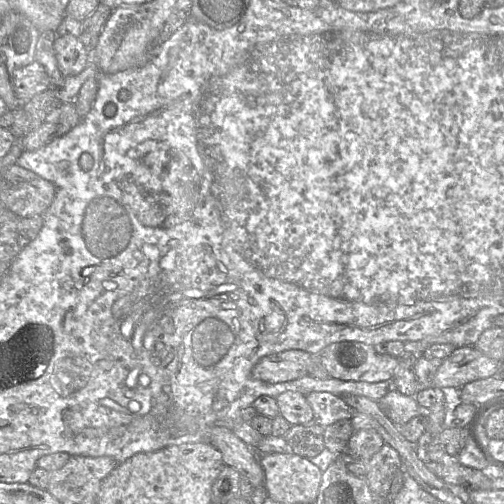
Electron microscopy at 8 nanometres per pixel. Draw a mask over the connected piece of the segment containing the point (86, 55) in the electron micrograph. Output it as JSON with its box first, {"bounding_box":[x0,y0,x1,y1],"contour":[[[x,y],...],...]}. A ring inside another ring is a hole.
{"bounding_box":[53,36,91,77],"contour":[[[56,36],[53,44],[58,68],[63,77],[80,74],[91,62],[91,55],[78,37]]]}

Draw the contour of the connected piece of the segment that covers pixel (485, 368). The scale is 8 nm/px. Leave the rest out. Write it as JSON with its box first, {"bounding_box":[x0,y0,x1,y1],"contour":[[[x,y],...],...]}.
{"bounding_box":[432,346,502,388],"contour":[[[475,346],[458,347],[442,361],[434,375],[432,386],[461,388],[469,382],[497,376],[502,366],[499,361],[489,358]]]}

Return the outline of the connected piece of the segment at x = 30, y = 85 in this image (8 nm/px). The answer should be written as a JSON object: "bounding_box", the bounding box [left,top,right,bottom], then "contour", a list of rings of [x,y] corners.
{"bounding_box":[12,61,52,104],"contour":[[[34,61],[13,71],[12,85],[20,103],[25,104],[35,95],[52,87],[52,81],[45,68],[40,63]]]}

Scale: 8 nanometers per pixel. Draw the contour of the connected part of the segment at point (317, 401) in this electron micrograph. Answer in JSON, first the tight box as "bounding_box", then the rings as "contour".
{"bounding_box":[306,392,355,427],"contour":[[[311,392],[306,399],[313,410],[314,422],[323,427],[341,420],[351,420],[355,414],[343,397],[330,392]]]}

